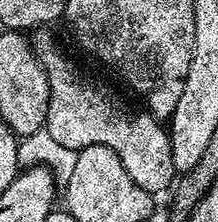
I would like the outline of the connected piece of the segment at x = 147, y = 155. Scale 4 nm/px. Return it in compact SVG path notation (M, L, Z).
M48 30L36 32L35 50L51 85L45 122L45 129L50 131L51 137L75 152L82 151L87 145L107 145L107 149L119 153L123 169L135 177L139 189L147 189L147 193L154 197L160 196L160 191L168 192L175 172L166 124L151 114L136 115L128 111L111 92L104 91L99 84L81 75L80 69L53 44L52 37L45 31Z

